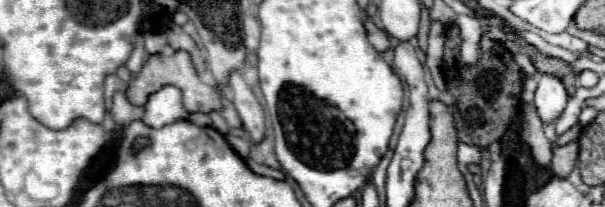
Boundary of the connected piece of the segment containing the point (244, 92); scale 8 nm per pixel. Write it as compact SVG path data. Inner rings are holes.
M239 71L231 73L229 87L233 91L233 105L241 117L243 129L249 133L251 143L259 145L265 139L265 115L257 97L253 95L251 87L245 83Z

